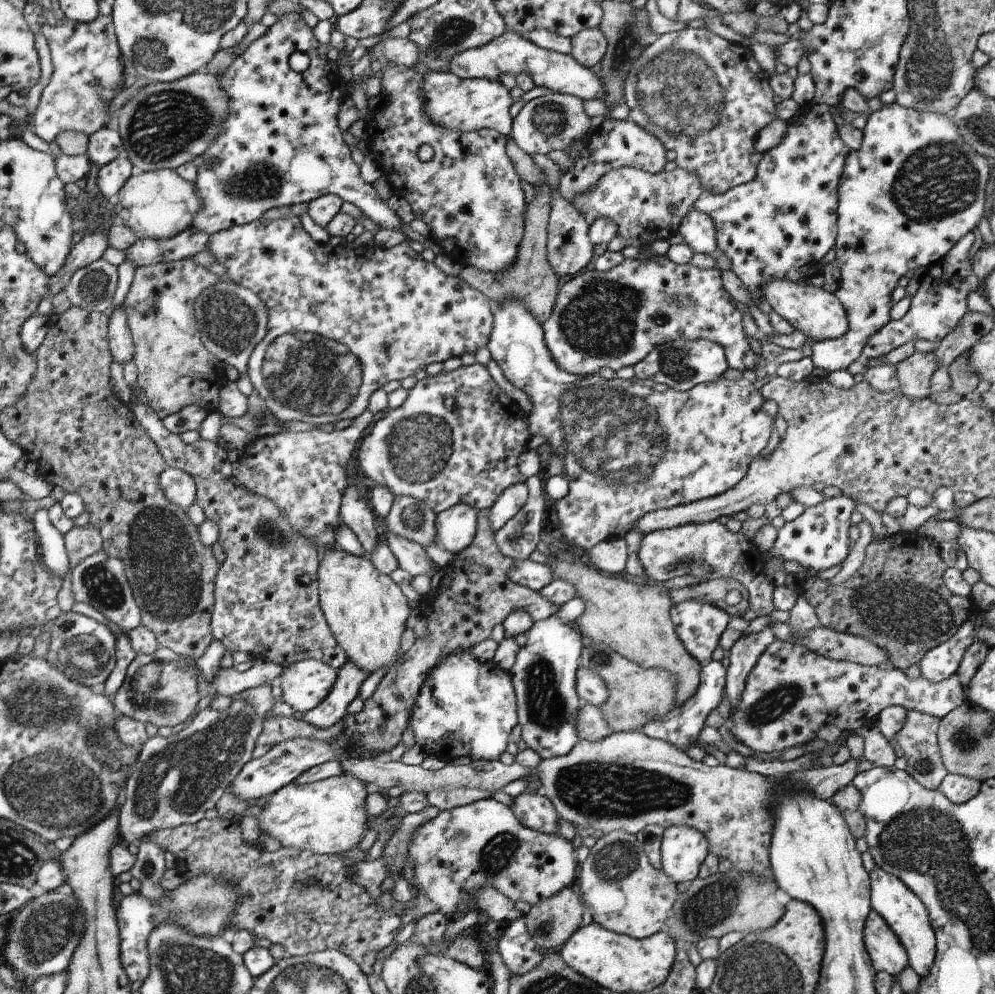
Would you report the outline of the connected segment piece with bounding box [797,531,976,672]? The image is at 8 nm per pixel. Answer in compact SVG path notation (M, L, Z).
M899 531L895 535L883 537L879 546L871 545L866 549L862 566L843 584L833 585L827 581L818 586L818 581L815 582L812 577L816 576L816 571L810 574L810 570L808 578L798 577L797 582L802 587L813 588L807 601L816 609L821 626L862 636L874 642L888 654L889 664L905 672L908 666L919 664L928 650L954 636L958 628L976 613L973 601L969 597L956 596L946 588L942 578L946 570L946 564L939 554L938 543L919 533Z

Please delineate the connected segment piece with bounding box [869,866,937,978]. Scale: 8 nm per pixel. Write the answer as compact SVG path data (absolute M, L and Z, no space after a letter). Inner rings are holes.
M876 866L869 876L871 879L871 910L880 914L880 917L884 918L884 921L892 928L908 954L908 965L920 978L924 978L934 963L937 946L926 906L894 874L889 874L886 870Z

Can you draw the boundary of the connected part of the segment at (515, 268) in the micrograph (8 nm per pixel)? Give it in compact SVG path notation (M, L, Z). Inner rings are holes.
M546 184L535 189L538 196L527 206L525 234L512 266L508 266L508 270L504 270L504 273L486 272L486 270L478 270L476 266L466 266L461 268L458 277L471 288L482 292L493 305L500 304L504 298L520 298L524 306L528 306L532 316L542 325L542 322L546 322L554 310L556 296L558 296L559 277L553 272L547 258L547 225L551 212L552 194L550 194L550 187Z

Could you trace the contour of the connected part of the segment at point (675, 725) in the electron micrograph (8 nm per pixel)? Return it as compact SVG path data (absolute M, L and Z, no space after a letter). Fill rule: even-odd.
M711 660L707 662L702 667L700 685L696 694L669 717L663 720L652 720L648 724L642 724L642 728L638 728L638 731L646 734L649 738L670 742L670 744L674 744L677 748L686 751L689 747L693 746L692 744L694 742L698 742L698 736L700 736L700 732L705 728L704 722L706 721L707 715L724 698L726 676L727 669L723 666L722 661L716 662Z

